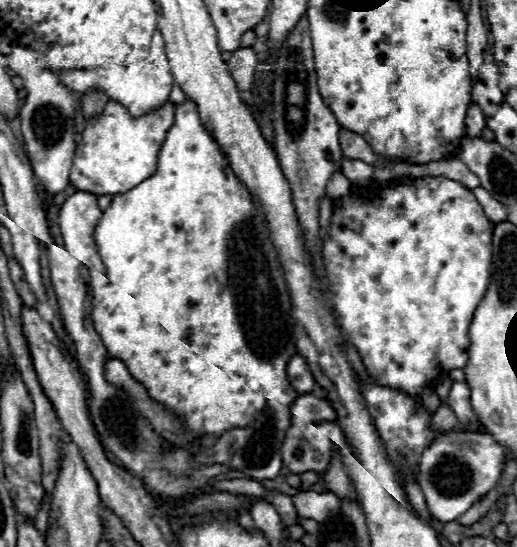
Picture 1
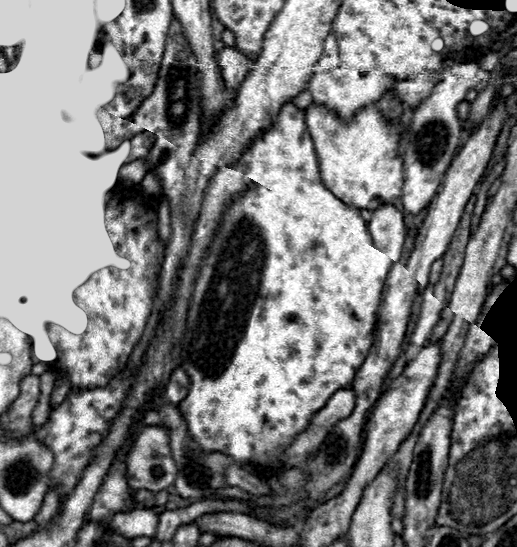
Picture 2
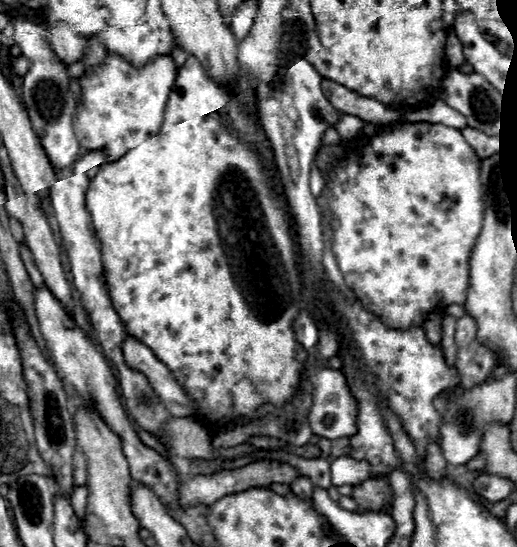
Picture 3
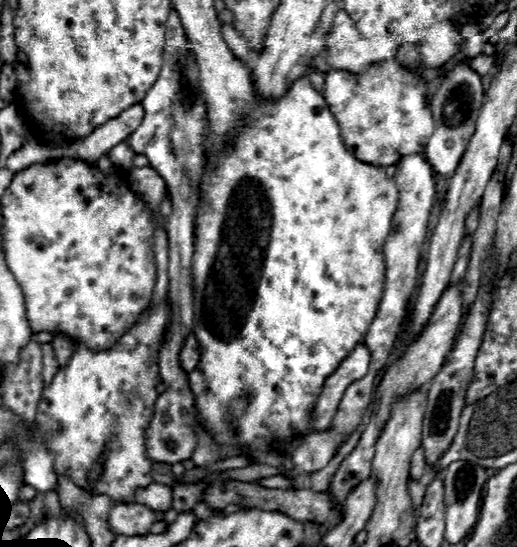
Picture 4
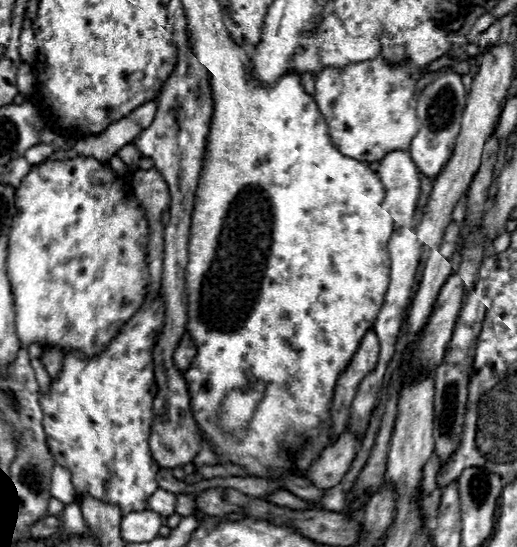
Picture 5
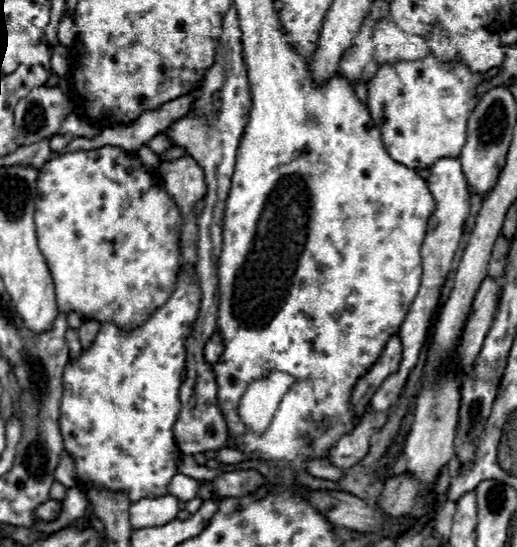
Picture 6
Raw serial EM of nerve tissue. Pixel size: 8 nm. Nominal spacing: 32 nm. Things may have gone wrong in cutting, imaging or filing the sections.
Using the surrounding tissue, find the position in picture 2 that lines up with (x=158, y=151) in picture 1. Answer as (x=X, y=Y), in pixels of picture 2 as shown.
(x=318, y=159)

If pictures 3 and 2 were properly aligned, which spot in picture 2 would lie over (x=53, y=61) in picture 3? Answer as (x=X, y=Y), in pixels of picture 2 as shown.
(x=432, y=105)

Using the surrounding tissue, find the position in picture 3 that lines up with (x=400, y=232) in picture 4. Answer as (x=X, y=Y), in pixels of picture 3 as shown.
(x=84, y=229)

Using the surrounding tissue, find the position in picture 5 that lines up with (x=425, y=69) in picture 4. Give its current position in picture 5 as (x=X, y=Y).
(x=408, y=71)

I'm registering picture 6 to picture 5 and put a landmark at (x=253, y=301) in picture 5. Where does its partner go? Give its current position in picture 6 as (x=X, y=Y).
(x=282, y=301)

